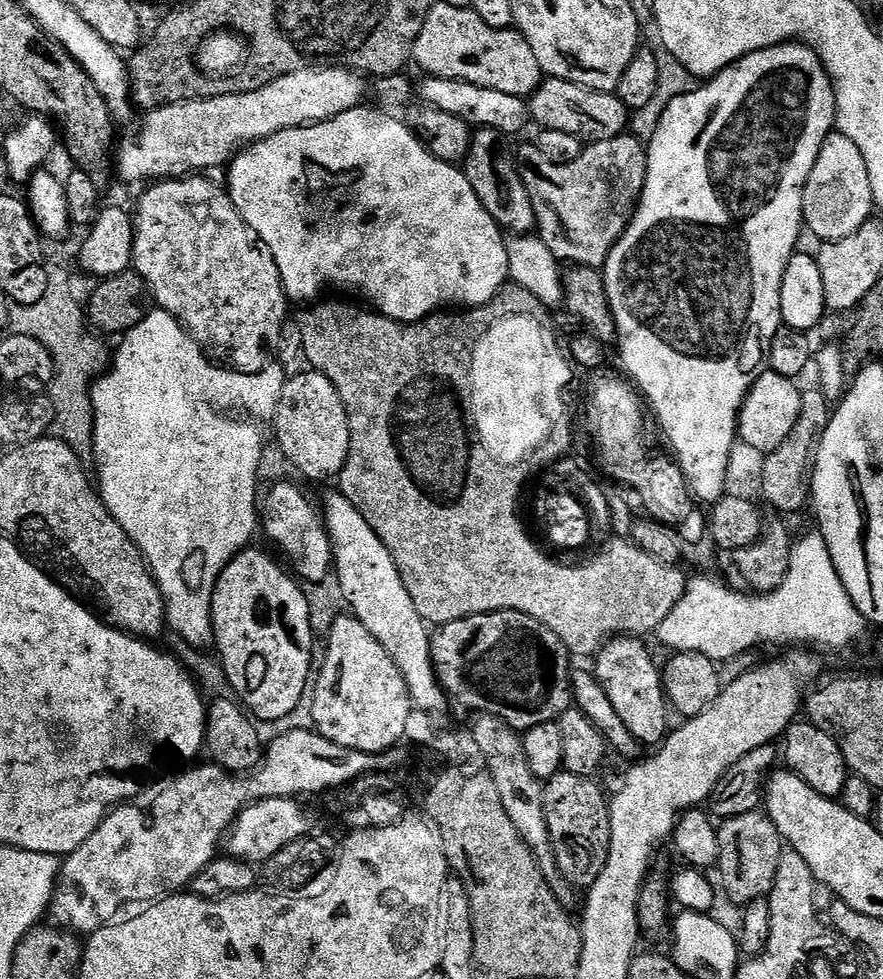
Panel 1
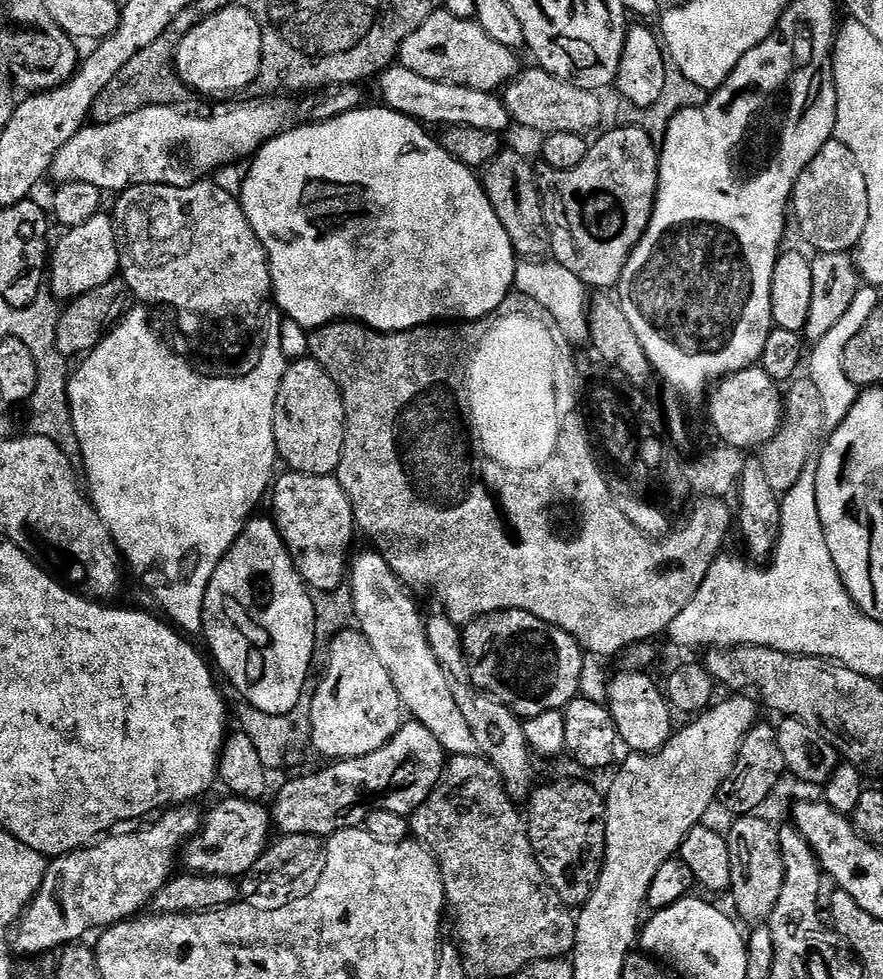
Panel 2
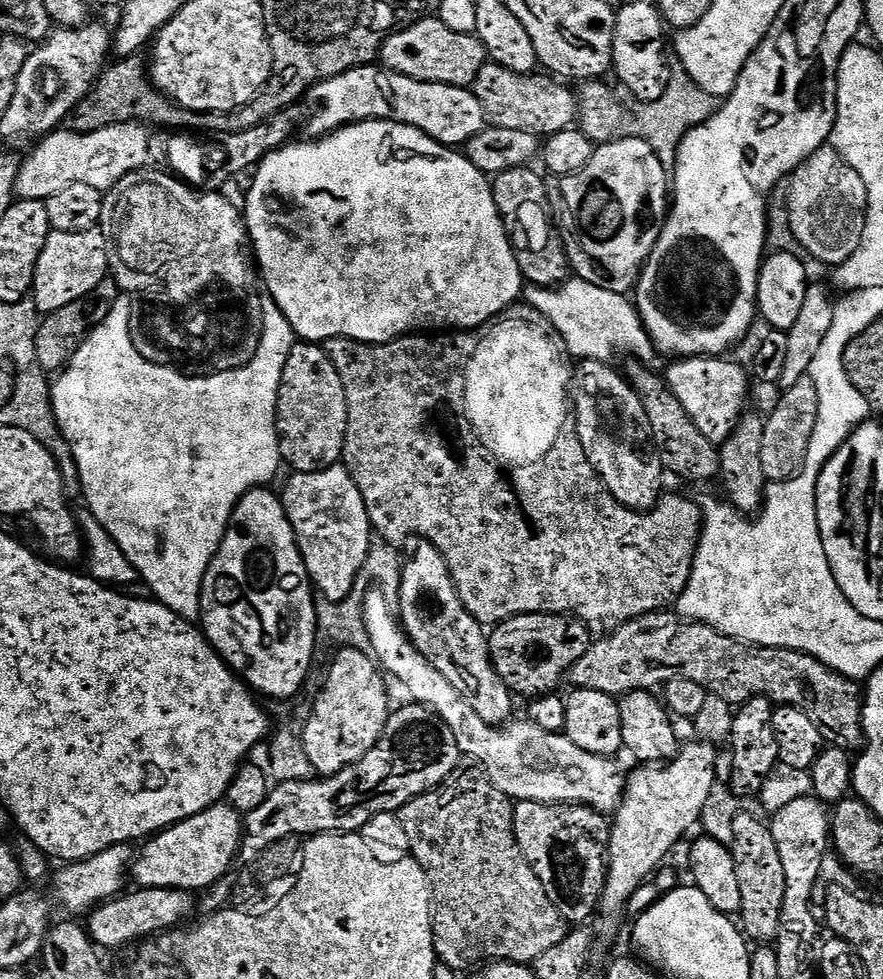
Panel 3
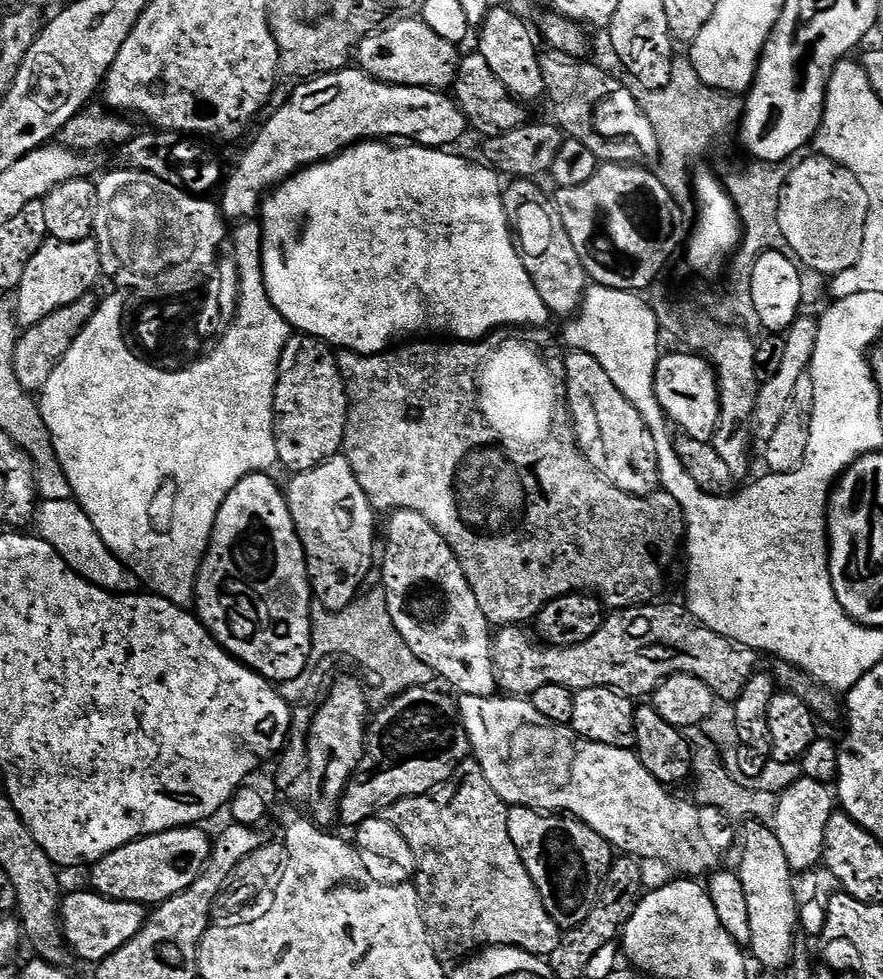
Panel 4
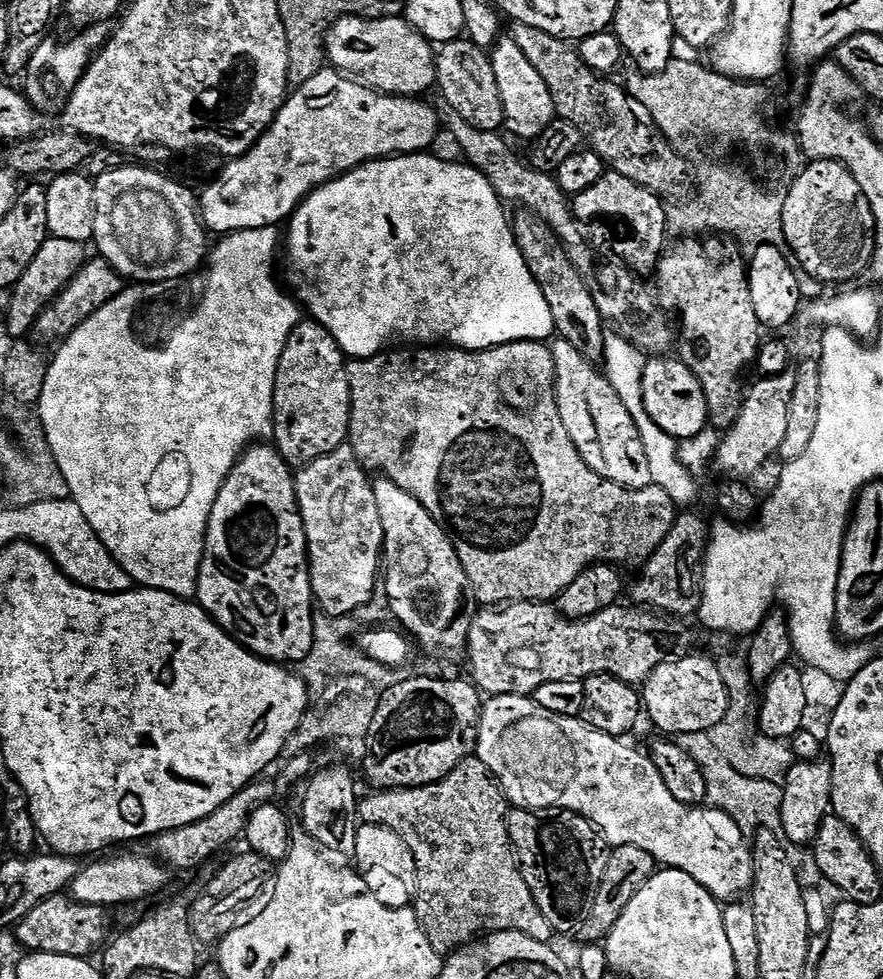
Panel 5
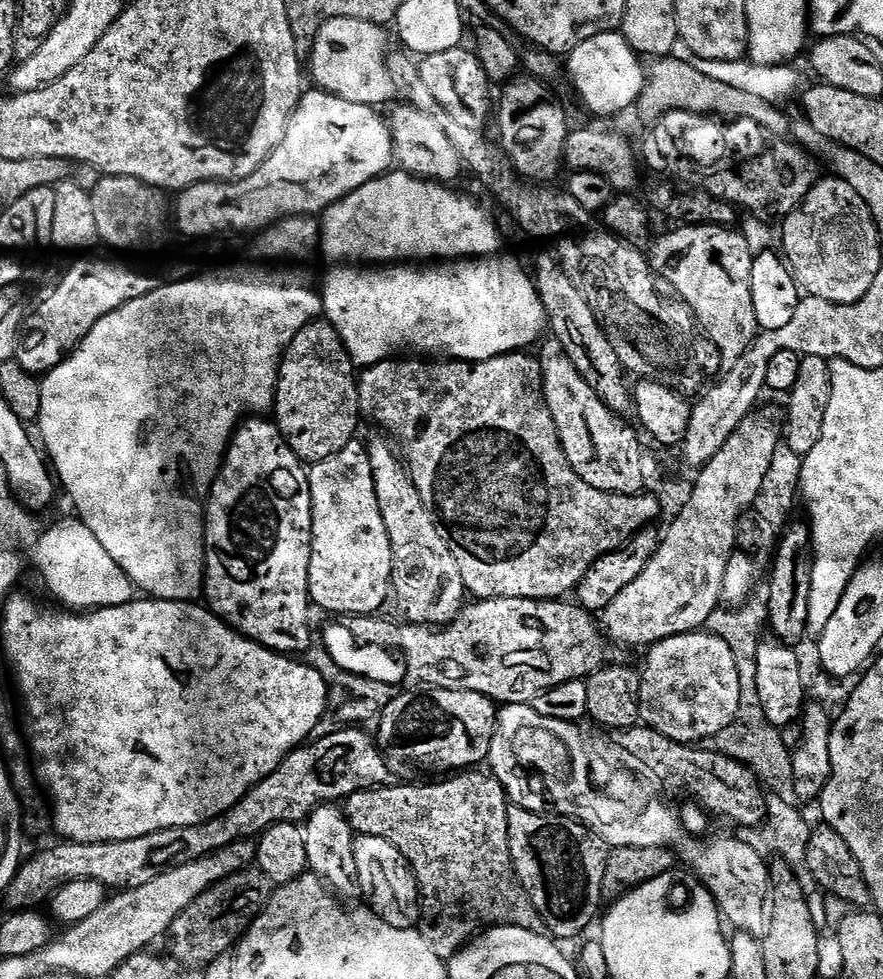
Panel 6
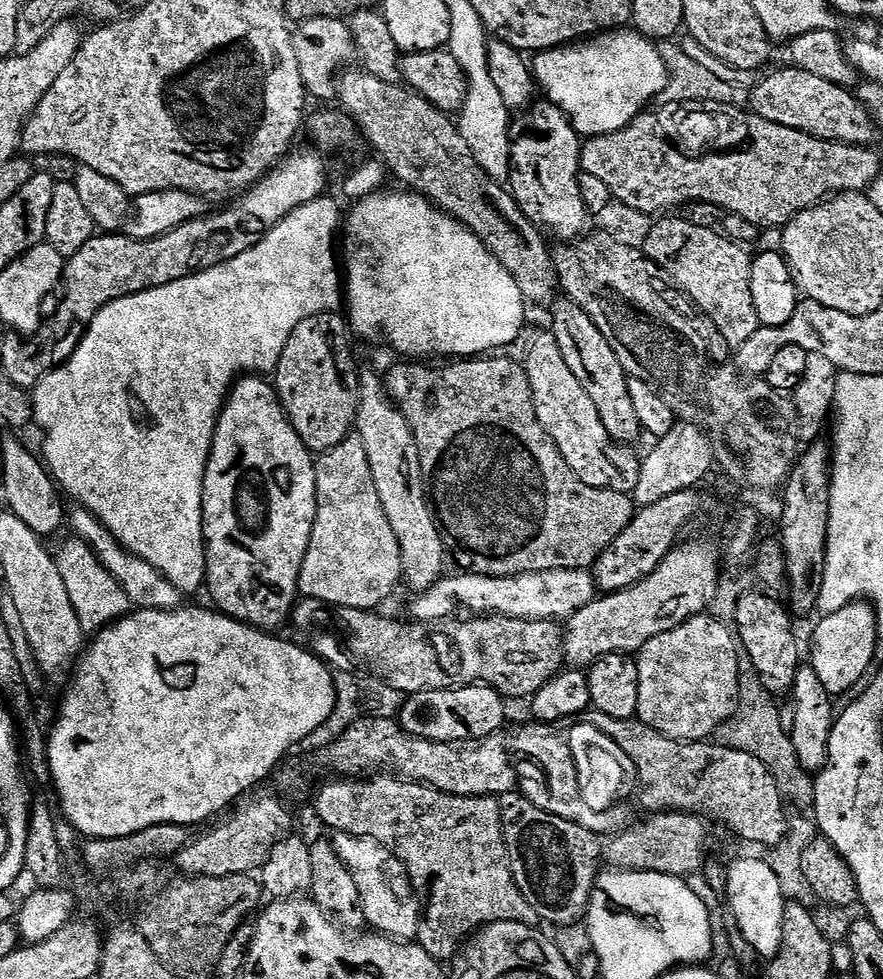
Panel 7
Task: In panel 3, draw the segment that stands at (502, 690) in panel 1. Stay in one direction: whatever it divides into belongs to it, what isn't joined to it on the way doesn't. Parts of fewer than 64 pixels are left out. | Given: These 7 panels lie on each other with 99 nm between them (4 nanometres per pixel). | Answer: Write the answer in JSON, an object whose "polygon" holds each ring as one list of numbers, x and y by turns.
{"polygon":[[527,612,503,620,491,629,488,653,496,673,513,694,535,698,555,693,559,689,556,687,566,680,578,658,586,654,593,642,593,633,576,616,559,612]]}

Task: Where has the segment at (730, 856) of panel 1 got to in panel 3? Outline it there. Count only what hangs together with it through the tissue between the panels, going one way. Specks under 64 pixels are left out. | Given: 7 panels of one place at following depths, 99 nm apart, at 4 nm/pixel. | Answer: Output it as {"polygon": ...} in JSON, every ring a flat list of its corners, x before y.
{"polygon":[[742,813,734,818,732,826,732,857,734,866,738,870,738,886,742,890,742,906,738,913,742,931,749,941,772,942,780,934,780,915,786,898,786,874,782,870,782,858,778,854,778,846,774,846,774,834,767,823,762,822,759,815]]}

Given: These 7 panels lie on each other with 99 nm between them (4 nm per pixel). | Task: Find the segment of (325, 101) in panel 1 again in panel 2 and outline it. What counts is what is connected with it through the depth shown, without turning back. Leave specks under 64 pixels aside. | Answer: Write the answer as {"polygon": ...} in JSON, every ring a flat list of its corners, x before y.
{"polygon":[[277,94,262,100,244,98,241,104,216,102,205,116,183,112,183,107,174,104,155,104,134,114,126,114,126,118,118,118,118,122,93,123,74,134,74,138,58,150,50,176,56,179,57,185,75,180,90,182,90,186,98,186,105,194,119,194,139,184,175,181,184,186,190,177,184,172,176,176,172,169,172,152,184,148,196,172,216,172,235,160,247,161,265,142,280,135,293,123,294,104,287,99,287,95]]}

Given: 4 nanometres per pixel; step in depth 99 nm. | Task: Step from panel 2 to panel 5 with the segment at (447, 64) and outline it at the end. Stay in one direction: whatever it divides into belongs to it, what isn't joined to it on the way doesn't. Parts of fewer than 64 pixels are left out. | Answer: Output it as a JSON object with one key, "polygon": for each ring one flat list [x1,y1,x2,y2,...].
{"polygon":[[403,15,383,16,377,20,343,16,326,32,326,60,335,71,359,80,385,96,423,97,436,84,436,52]]}

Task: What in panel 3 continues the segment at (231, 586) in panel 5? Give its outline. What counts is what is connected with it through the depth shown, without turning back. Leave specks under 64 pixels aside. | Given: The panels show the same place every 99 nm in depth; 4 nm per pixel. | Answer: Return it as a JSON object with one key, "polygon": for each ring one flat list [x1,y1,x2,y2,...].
{"polygon":[[268,486,250,489,232,511,220,549,214,554,200,587,199,623,208,643,253,693,284,700,303,686,312,668,318,633,312,582,302,562,284,501,272,490]]}

